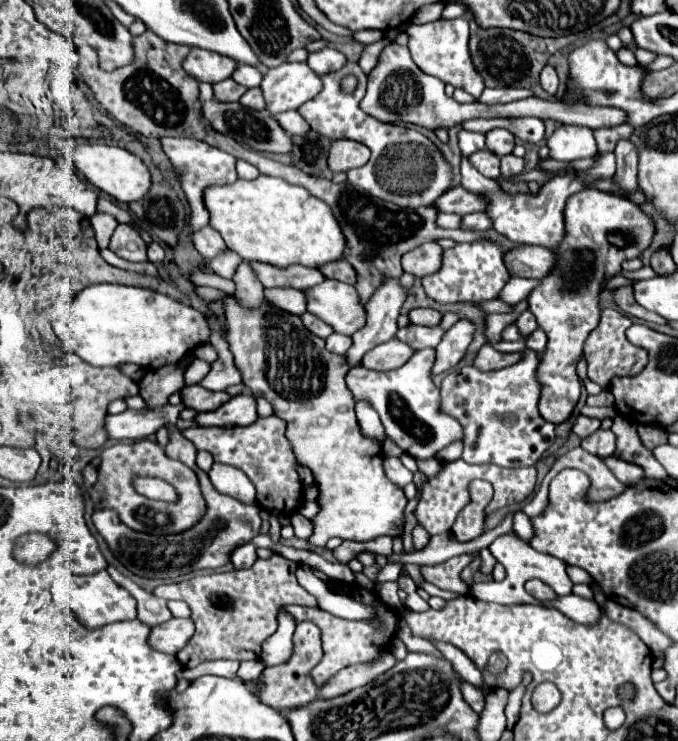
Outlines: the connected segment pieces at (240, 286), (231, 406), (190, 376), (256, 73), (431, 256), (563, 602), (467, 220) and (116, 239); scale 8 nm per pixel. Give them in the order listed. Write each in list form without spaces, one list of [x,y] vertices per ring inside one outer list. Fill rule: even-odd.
[[[242,262],[234,274],[234,284],[236,284],[236,292],[234,298],[238,300],[238,304],[242,304],[244,308],[260,308],[264,294],[262,294],[262,284],[256,280],[256,276],[252,276],[252,270],[248,268],[246,262]]]
[[[238,394],[222,404],[218,410],[196,414],[198,426],[248,426],[256,420],[256,402],[252,396]]]
[[[194,358],[194,360],[186,366],[186,370],[184,370],[184,384],[186,384],[186,386],[198,384],[198,382],[208,374],[208,368],[210,368],[208,362]]]
[[[240,64],[234,74],[232,74],[232,80],[246,86],[246,88],[254,88],[260,84],[262,80],[262,72],[258,68],[248,68],[246,64]]]
[[[426,242],[402,256],[402,268],[416,278],[432,274],[440,268],[440,252],[442,248],[436,242]]]
[[[574,594],[562,596],[560,600],[556,600],[556,604],[552,604],[552,608],[558,608],[562,614],[566,614],[568,618],[572,618],[578,624],[586,624],[586,626],[594,626],[598,624],[602,610],[594,600],[586,600]]]
[[[474,212],[468,216],[462,216],[462,228],[474,230],[474,232],[484,232],[484,230],[490,230],[492,224],[490,224],[488,216],[484,216],[484,212]]]
[[[118,224],[110,238],[108,246],[116,256],[130,260],[130,262],[148,262],[146,258],[146,242],[140,238],[140,234],[130,228],[128,224]]]

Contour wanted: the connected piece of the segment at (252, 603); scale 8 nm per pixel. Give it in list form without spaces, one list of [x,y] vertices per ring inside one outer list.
[[[272,554],[266,560],[256,560],[248,570],[232,570],[222,574],[196,576],[188,582],[162,584],[154,590],[156,596],[164,600],[184,600],[192,610],[192,622],[196,624],[196,634],[188,644],[176,654],[184,668],[194,668],[206,660],[258,660],[262,642],[276,632],[276,614],[280,606],[302,604],[318,607],[312,598],[296,582],[296,562]]]

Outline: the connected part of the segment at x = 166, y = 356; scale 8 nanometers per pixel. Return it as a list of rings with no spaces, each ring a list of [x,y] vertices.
[[[120,284],[86,286],[74,296],[74,300],[68,306],[52,304],[46,310],[46,314],[50,318],[52,332],[56,334],[62,350],[78,354],[84,362],[92,366],[118,366],[122,362],[134,362],[142,366],[144,370],[156,370],[156,368],[180,362],[186,354],[192,352],[192,348],[196,350],[198,344],[208,342],[208,336],[210,336],[206,318],[192,306],[176,302],[170,296],[164,296],[160,292],[152,292],[146,288],[120,286]]]

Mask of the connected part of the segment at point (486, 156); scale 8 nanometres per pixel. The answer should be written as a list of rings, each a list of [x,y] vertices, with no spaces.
[[[480,150],[480,152],[472,154],[472,156],[468,156],[468,160],[486,178],[496,180],[500,176],[500,158],[496,154],[492,154],[490,150]]]

